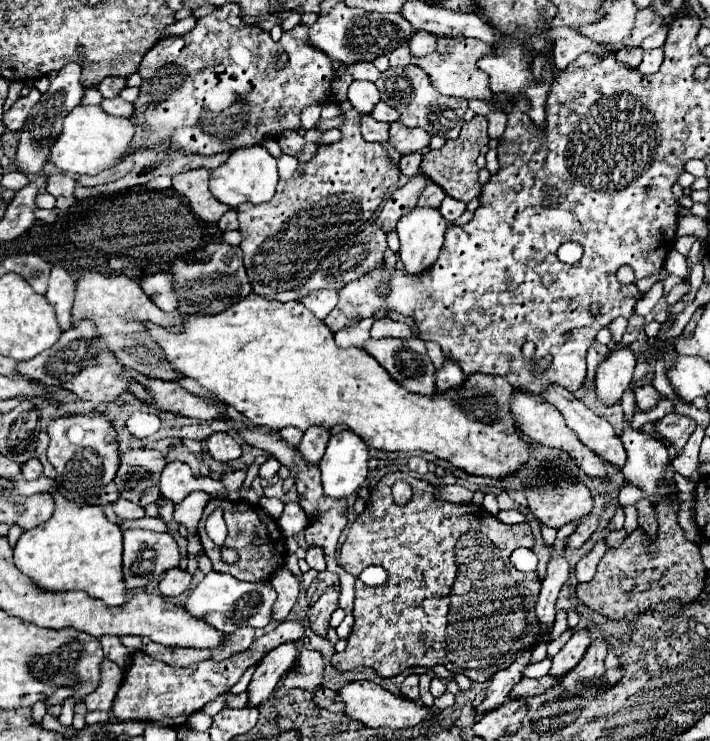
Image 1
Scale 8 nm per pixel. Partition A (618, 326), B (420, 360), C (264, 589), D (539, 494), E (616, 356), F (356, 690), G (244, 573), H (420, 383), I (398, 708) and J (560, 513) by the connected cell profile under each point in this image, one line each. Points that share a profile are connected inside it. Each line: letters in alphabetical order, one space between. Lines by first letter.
A
B H
C
D J
E
F I
G

